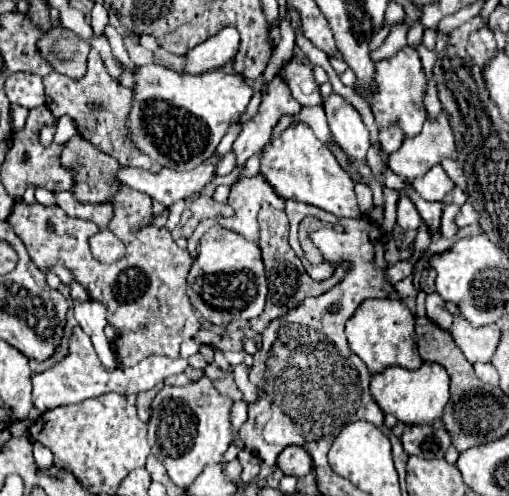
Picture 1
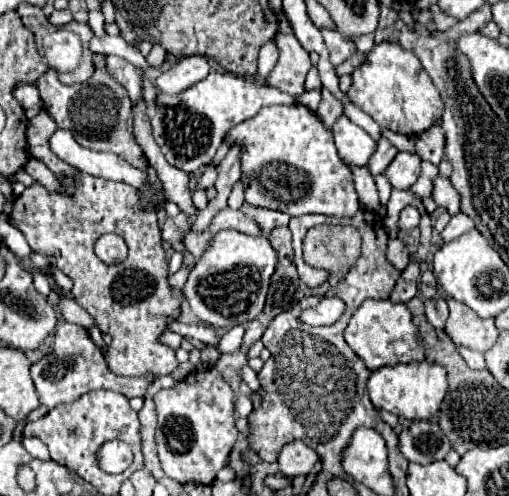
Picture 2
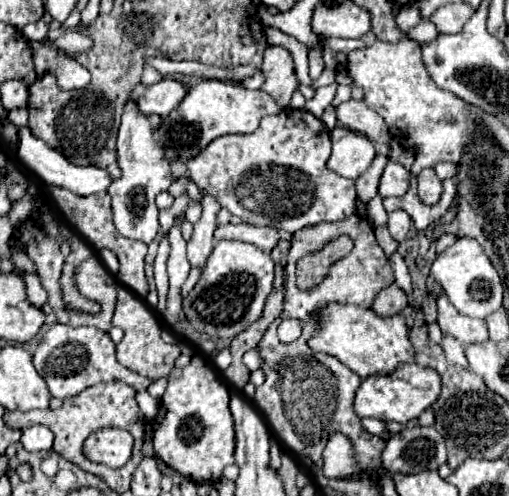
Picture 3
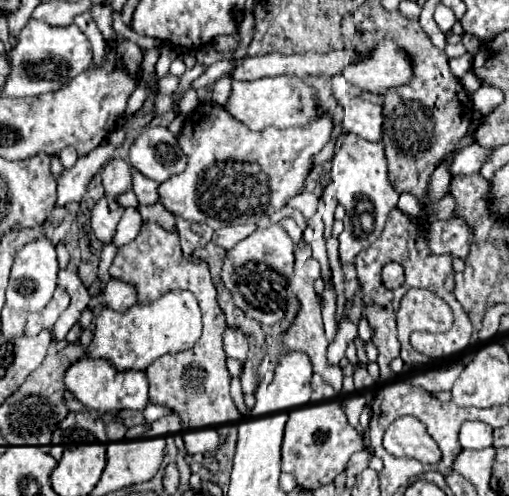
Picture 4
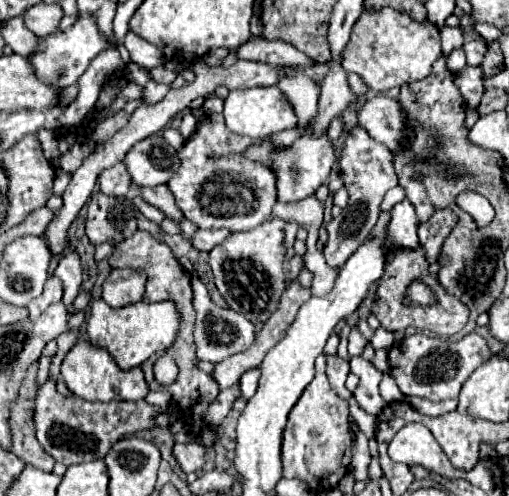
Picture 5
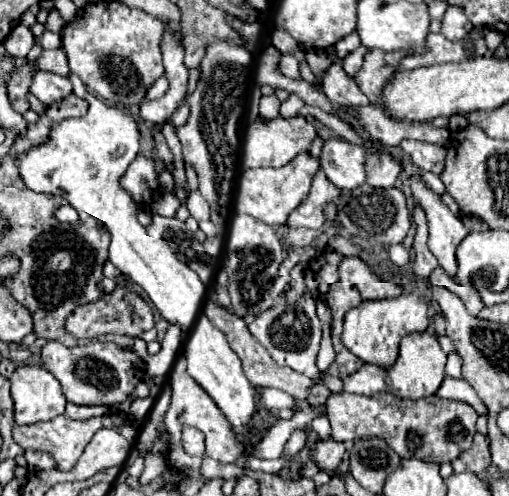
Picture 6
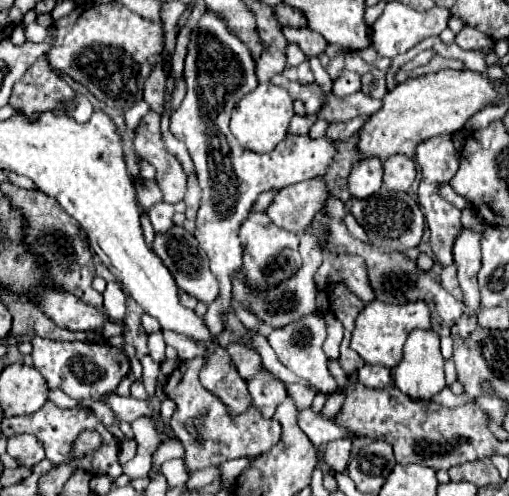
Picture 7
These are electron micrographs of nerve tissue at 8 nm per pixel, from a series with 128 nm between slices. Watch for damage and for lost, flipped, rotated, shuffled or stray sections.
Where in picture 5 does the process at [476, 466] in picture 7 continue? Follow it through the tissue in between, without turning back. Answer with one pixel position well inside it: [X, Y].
[23, 444]

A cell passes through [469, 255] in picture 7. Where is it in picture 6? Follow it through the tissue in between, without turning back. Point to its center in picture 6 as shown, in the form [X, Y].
[445, 230]

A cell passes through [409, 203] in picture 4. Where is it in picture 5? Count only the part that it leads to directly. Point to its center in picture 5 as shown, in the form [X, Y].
[396, 195]

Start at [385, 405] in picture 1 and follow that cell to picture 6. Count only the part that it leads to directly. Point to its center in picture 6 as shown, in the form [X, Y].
[420, 372]

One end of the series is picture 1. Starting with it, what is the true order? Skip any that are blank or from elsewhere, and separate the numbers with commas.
1, 2, 3, 4, 5, 6, 7

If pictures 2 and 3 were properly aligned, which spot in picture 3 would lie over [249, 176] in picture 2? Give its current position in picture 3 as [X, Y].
[243, 182]

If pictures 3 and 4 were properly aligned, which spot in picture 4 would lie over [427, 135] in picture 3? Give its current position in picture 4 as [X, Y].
[81, 129]

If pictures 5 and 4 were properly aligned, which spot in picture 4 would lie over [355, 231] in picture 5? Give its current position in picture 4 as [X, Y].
[355, 247]

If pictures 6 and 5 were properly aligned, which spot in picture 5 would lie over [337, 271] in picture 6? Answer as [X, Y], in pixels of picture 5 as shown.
[152, 277]

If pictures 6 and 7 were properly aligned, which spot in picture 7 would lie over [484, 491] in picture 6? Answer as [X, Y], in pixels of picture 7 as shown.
[485, 493]

